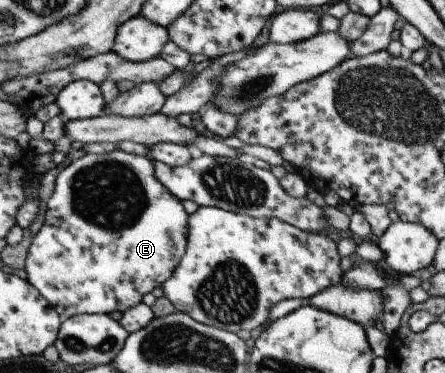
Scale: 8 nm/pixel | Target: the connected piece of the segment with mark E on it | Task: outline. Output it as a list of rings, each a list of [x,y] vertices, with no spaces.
[[[116,147],[105,154],[84,154],[74,160],[69,166],[56,176],[55,188],[45,211],[45,221],[40,230],[34,235],[32,245],[27,255],[27,278],[38,291],[42,292],[47,300],[61,314],[62,321],[78,314],[109,314],[120,311],[122,314],[138,305],[142,295],[150,293],[154,287],[166,281],[174,271],[176,264],[185,252],[185,239],[187,234],[187,213],[184,211],[182,201],[174,196],[158,181],[150,157],[134,155]]]

